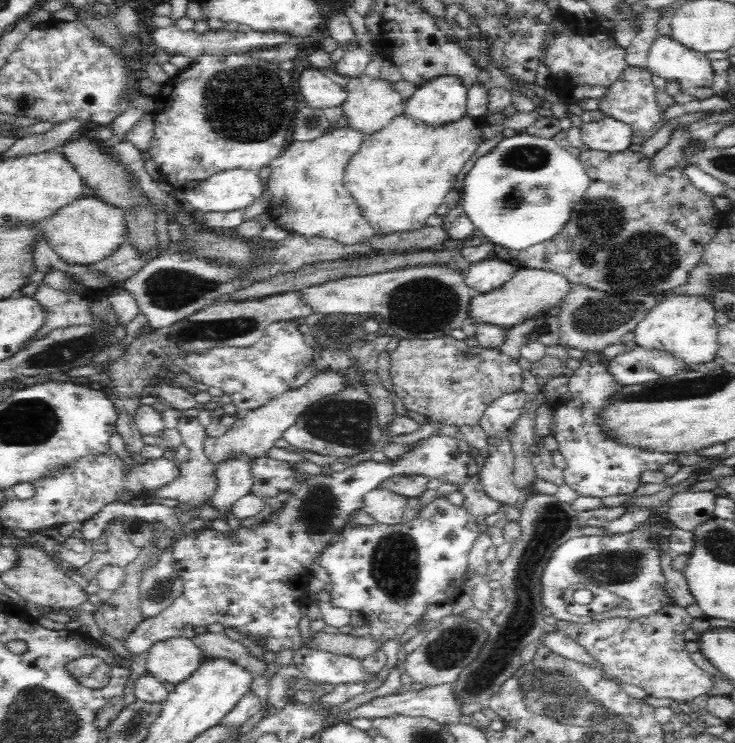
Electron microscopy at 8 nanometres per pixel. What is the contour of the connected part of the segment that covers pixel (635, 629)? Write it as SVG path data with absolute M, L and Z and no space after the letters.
M674 604L660 614L636 620L610 618L602 622L570 621L563 631L600 661L604 673L622 683L644 689L648 696L690 702L697 696L708 694L714 686L713 676L701 670L686 651L684 632L690 630L692 618L684 607Z

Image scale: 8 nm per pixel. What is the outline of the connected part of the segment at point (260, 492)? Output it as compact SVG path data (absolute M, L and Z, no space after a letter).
M256 457L252 461L254 485L250 494L260 498L281 497L298 483L290 463L273 458Z

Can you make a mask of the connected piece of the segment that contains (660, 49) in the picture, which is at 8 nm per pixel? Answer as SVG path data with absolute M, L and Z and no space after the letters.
M656 35L653 38L648 53L648 68L652 75L662 77L665 81L676 81L683 86L692 85L696 87L710 87L713 84L714 72L711 60L706 54L692 50L679 43L672 35Z

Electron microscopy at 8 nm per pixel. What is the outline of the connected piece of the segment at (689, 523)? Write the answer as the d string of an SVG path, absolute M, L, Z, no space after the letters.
M710 490L702 492L679 492L668 501L669 508L662 518L672 528L694 531L714 517L717 495Z

